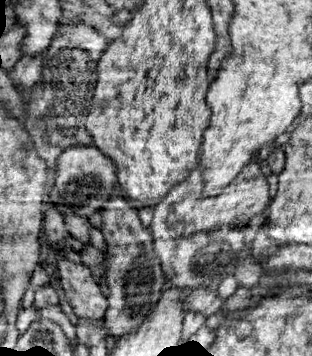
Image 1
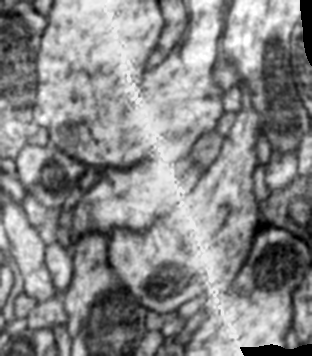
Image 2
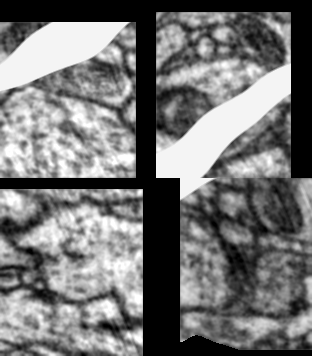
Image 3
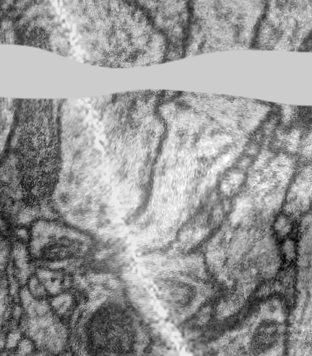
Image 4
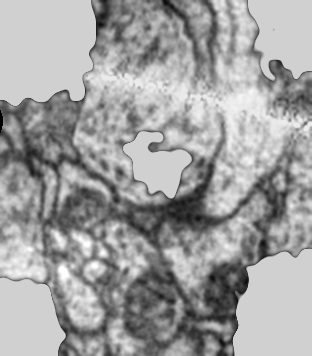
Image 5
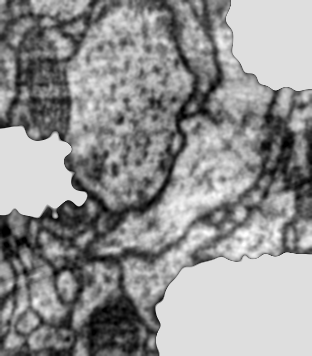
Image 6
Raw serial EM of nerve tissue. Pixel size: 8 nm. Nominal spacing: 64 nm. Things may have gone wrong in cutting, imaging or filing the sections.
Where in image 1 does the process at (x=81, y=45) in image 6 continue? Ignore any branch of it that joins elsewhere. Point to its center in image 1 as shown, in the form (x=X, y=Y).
(x=149, y=112)

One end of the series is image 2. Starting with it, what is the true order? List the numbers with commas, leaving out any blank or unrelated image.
2, 6, 4, 5, 1, 3

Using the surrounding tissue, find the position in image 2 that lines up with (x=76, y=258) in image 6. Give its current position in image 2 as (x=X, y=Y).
(x=66, y=231)

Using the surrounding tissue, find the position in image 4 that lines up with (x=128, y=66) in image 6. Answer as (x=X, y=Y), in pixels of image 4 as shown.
(x=95, y=41)

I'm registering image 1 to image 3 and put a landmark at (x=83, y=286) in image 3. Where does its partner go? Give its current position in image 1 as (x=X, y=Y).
(x=285, y=102)

